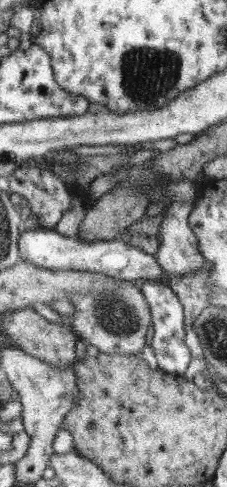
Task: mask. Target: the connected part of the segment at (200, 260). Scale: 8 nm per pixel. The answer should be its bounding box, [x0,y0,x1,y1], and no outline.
[153,203,207,278]

